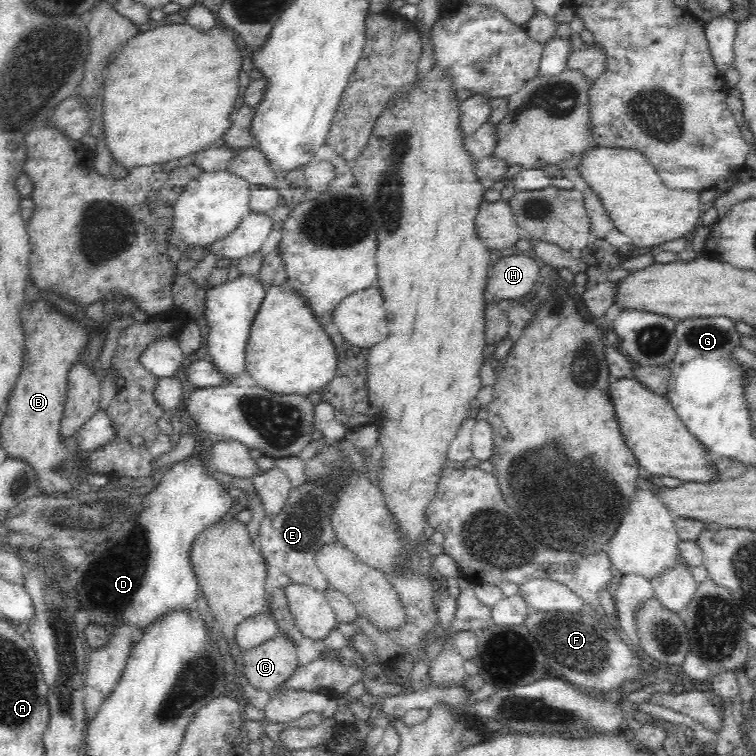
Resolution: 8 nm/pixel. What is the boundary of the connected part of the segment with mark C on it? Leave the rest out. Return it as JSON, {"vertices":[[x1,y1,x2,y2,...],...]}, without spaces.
{"vertices":[[285,635,273,637,265,644,242,653,242,674,256,690,272,692,282,682,286,682,299,665,299,650]]}

